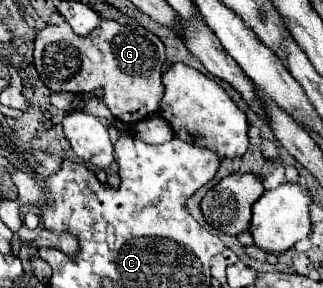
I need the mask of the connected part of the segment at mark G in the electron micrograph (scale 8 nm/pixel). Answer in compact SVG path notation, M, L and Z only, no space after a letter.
M103 19L91 35L77 37L67 23L47 25L35 33L33 57L41 81L51 91L89 93L103 89L107 107L113 117L123 123L137 123L159 109L163 97L161 71L165 65L165 47L157 35L143 27Z

